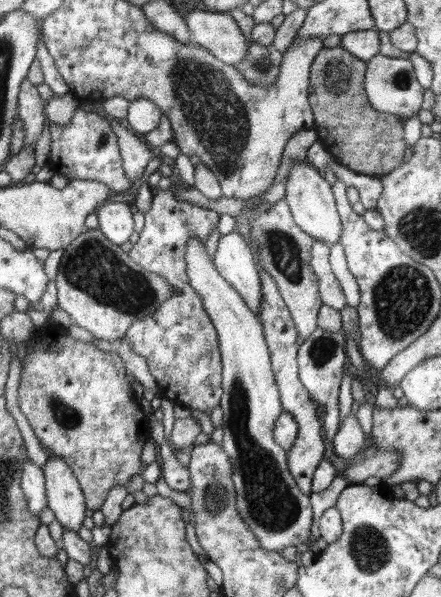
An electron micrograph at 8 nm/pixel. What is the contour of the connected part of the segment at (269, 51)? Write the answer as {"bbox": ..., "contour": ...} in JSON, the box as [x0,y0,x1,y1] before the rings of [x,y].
{"bbox":[233,41,283,86],"contour":[[[252,41],[247,45],[247,57],[242,62],[233,64],[233,67],[251,84],[271,86],[278,78],[283,54],[274,45],[262,46]]]}

